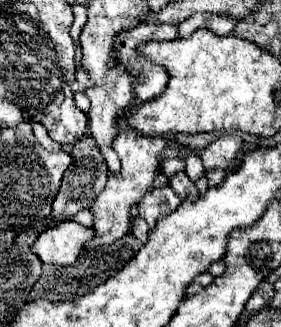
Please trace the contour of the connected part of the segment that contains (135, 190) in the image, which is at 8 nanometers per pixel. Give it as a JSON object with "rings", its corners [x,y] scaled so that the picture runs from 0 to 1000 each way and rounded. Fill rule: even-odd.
{"rings":[[[477,391],[441,398],[427,416],[406,422],[399,446],[420,465],[427,489],[434,489],[434,526],[420,538],[384,538],[384,557],[363,581],[363,593],[342,606],[342,618],[327,624],[327,648],[335,648],[335,703],[342,722],[327,740],[306,746],[306,758],[342,758],[342,752],[384,752],[406,734],[434,728],[441,716],[463,709],[470,691],[470,667],[463,667],[463,642],[477,624],[491,624],[520,587],[541,581],[548,544],[562,532],[569,514],[569,471],[577,459],[598,453],[598,440],[612,434],[605,416],[569,416],[569,422],[534,422],[512,416],[498,404],[484,404]]]}

